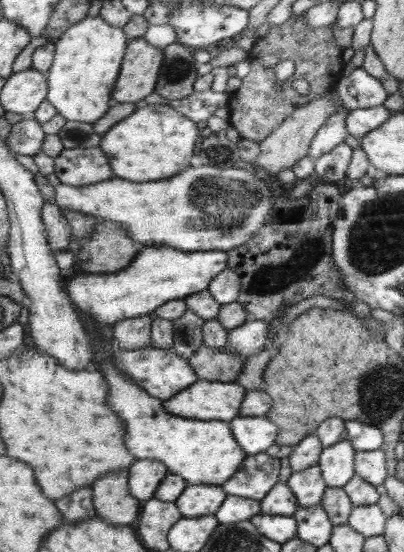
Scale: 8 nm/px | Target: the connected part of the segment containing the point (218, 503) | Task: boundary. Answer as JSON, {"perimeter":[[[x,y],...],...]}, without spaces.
{"perimeter":[[[215,484],[187,485],[183,494],[174,502],[183,517],[197,518],[197,515],[215,515],[227,499],[224,489]]]}

